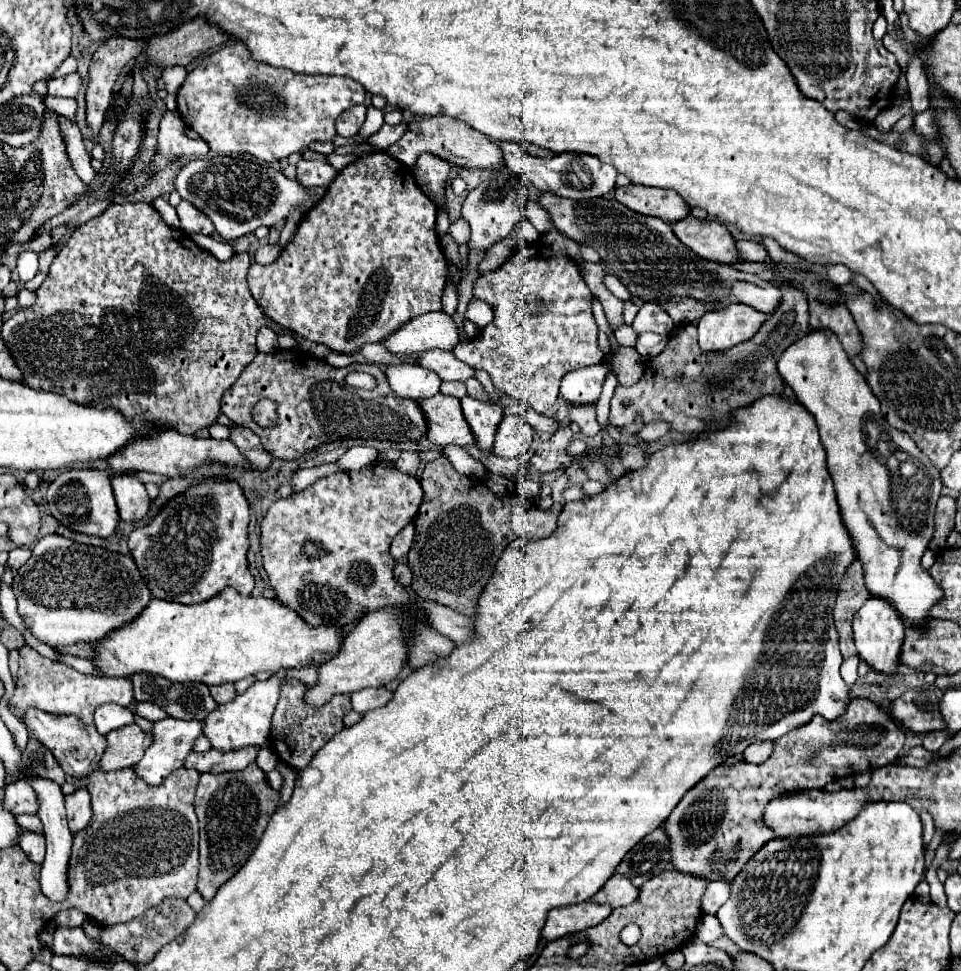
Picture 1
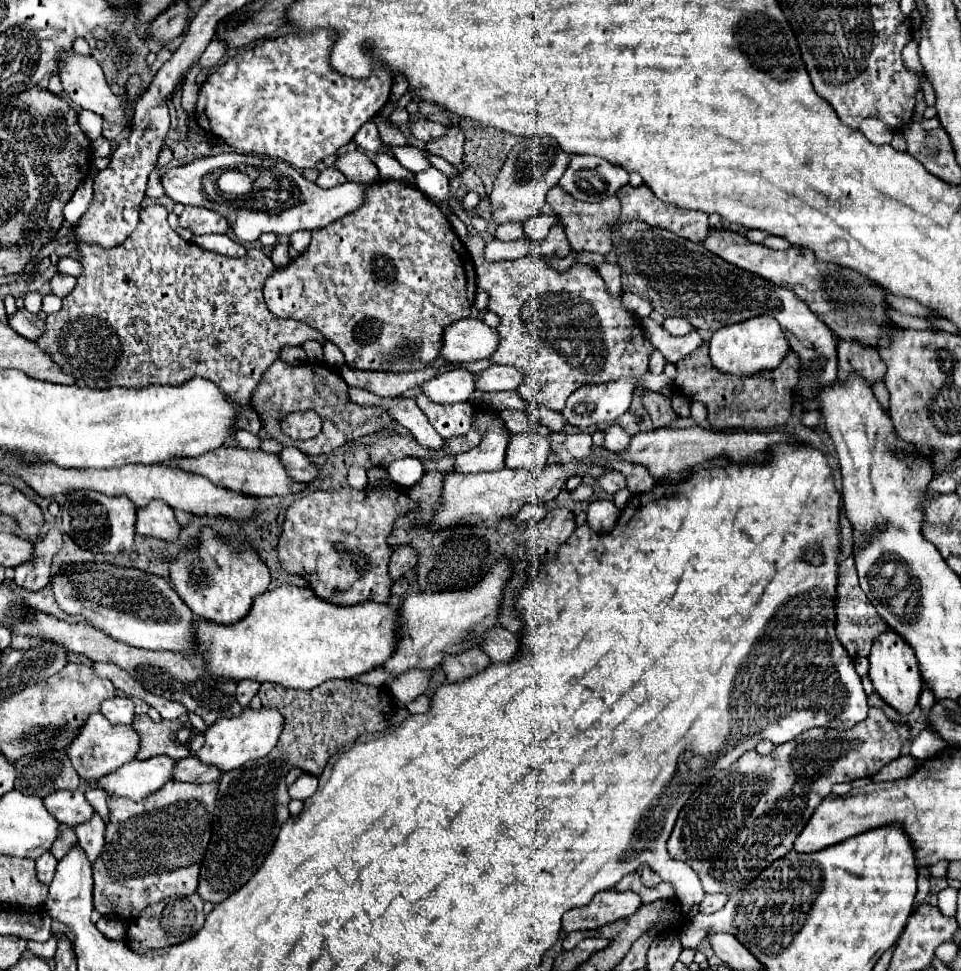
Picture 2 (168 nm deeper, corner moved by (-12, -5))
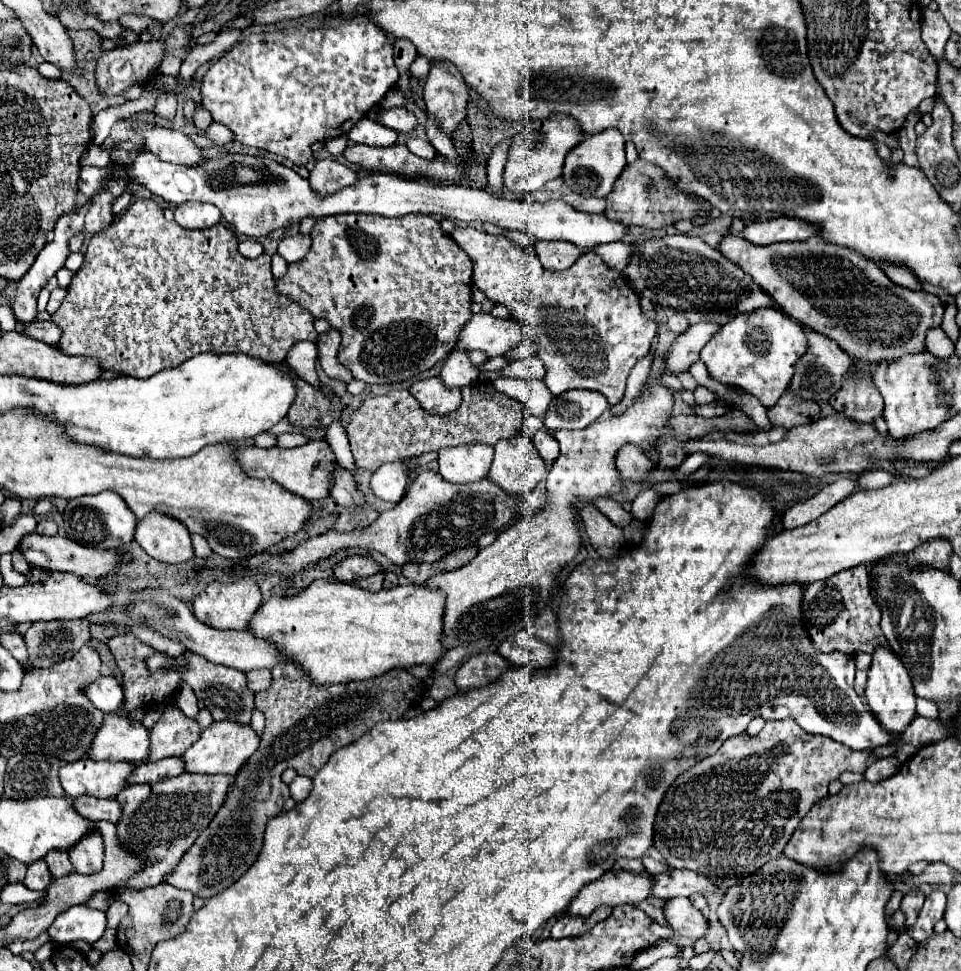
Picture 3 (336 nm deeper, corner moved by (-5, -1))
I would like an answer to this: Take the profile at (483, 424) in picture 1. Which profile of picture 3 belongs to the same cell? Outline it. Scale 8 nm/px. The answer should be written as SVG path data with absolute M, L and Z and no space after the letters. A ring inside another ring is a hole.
M463 445L439 451L439 473L449 483L481 481L493 461L491 445L469 445L469 453L463 453Z

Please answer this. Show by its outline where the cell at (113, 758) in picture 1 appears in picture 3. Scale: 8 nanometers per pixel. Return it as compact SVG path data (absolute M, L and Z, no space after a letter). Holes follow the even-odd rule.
M179 707L165 709L161 719L151 729L151 755L149 761L165 757L181 757L199 737L201 727L195 719L187 717Z

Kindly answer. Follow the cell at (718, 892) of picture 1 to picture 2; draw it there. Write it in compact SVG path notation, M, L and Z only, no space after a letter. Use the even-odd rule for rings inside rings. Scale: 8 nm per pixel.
M716 893L716 895L704 895L702 903L700 903L700 913L706 913L706 915L712 915L716 911L720 911L728 901L728 895L724 893Z

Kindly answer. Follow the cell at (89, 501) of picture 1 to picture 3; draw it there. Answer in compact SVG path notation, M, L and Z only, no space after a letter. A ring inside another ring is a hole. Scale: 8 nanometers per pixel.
M111 491L71 499L63 513L63 521L67 537L79 541L79 545L95 549L113 549L113 547L125 547L135 539L137 517L131 513L131 509L127 509L127 503L121 501L117 493Z

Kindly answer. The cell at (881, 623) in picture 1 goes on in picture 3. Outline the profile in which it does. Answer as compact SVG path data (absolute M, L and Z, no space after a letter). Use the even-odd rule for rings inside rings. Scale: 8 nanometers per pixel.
M875 649L873 663L869 669L865 699L871 709L871 713L877 717L877 721L889 731L901 735L909 723L915 719L915 693L911 689L911 677L907 677L907 671L903 669L903 663L891 649Z

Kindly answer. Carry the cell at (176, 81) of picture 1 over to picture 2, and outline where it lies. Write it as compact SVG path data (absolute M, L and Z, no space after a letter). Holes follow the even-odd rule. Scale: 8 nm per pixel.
M214 39L214 41L206 47L206 51L202 53L202 57L200 57L200 61L198 61L200 69L202 69L202 71L208 71L210 67L214 67L214 65L224 57L224 53L226 53L226 45L222 45L218 39Z

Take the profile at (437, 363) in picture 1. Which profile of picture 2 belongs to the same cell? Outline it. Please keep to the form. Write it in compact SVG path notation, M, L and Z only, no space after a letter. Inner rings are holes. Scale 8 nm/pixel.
M490 365L478 373L472 373L474 389L478 391L514 391L522 383L522 373L506 365Z

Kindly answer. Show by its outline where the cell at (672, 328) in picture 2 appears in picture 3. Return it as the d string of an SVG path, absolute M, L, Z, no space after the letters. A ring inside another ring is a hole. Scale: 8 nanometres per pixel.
M675 313L673 317L669 317L667 327L669 327L671 331L675 331L675 333L683 333L683 329L689 327L689 321L687 321L687 317L685 317L683 313Z

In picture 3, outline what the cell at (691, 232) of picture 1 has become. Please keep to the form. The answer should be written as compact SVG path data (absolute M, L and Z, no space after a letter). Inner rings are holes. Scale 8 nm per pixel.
M727 233L719 243L719 251L749 273L785 315L793 317L805 329L837 341L857 361L877 365L895 361L905 353L921 353L925 351L925 333L941 327L943 321L945 305L939 297L895 285L863 253L825 243L821 237L761 247Z

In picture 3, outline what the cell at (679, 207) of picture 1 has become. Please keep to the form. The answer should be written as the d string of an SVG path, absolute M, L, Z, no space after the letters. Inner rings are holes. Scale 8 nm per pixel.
M637 159L629 165L625 165L619 181L615 181L615 189L607 195L607 205L605 205L605 215L611 217L613 221L623 221L623 225L631 227L645 227L645 229L661 229L661 227L671 227L679 219L697 219L705 217L705 207L695 203L691 193L677 189L671 181L667 181L667 173L651 165L643 159Z

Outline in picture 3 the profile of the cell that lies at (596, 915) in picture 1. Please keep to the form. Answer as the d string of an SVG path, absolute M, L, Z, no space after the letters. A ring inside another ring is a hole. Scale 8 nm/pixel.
M607 871L603 877L593 881L591 885L585 885L577 897L569 905L569 915L577 917L589 917L597 907L601 905L637 905L643 899L647 899L651 891L653 879L651 873L631 873L631 871Z

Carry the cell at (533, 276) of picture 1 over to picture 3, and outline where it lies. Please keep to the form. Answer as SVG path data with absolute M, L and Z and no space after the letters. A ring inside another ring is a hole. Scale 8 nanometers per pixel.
M457 227L451 237L473 263L473 285L479 287L493 303L507 305L511 309L511 317L525 323L529 341L537 343L539 357L547 365L547 377L543 381L553 395L569 389L591 389L603 393L611 407L623 399L627 377L633 365L651 349L657 325L645 319L639 307L639 295L635 295L621 271L605 265L605 261L593 251L583 253L571 269L549 271L539 263L535 247L519 247L505 235L489 235L471 227Z

